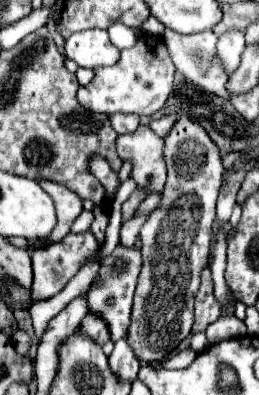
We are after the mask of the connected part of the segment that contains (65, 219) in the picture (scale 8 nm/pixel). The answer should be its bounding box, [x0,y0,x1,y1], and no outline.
[34,180,82,244]

